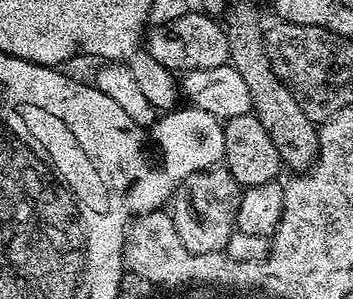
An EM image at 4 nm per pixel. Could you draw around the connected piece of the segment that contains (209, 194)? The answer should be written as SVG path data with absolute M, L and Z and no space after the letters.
M221 164L214 165L210 170L194 170L181 179L171 199L171 213L179 238L192 254L224 251L227 240L231 240L237 229L242 189L235 176Z

